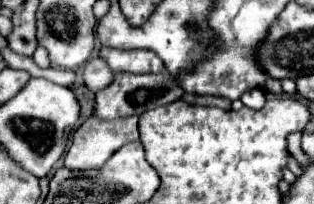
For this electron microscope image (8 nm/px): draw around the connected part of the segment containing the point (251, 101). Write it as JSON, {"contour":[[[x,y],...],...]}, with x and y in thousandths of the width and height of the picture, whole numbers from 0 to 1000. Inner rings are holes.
{"contour":[[[803,436],[803,446],[783,446],[771,475],[771,505],[783,525],[803,525],[803,534],[834,534],[834,515],[847,505],[847,466],[834,436]]]}

